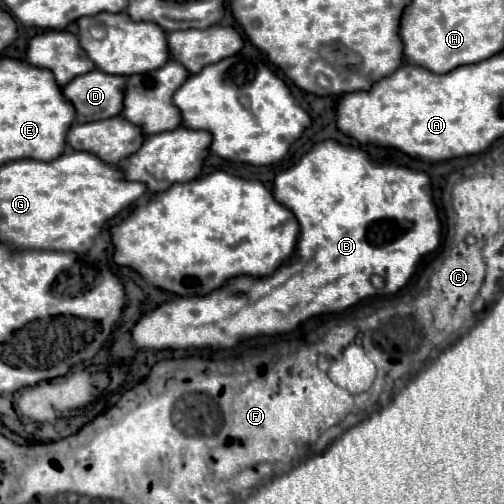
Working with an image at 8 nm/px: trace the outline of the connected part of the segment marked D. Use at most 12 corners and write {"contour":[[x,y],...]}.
{"contour":[[100,70],[74,78],[62,94],[76,122],[122,112],[124,76]]}

